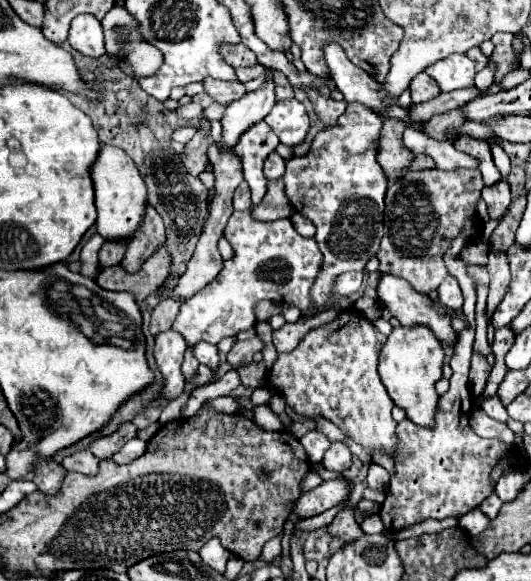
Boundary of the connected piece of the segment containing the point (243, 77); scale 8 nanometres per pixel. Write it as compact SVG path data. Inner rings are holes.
M260 64L250 66L250 68L236 68L236 76L238 76L238 80L240 80L240 82L248 82L248 80L256 78L256 74L258 74L258 72L262 72L262 70L264 70L264 68L262 68Z

